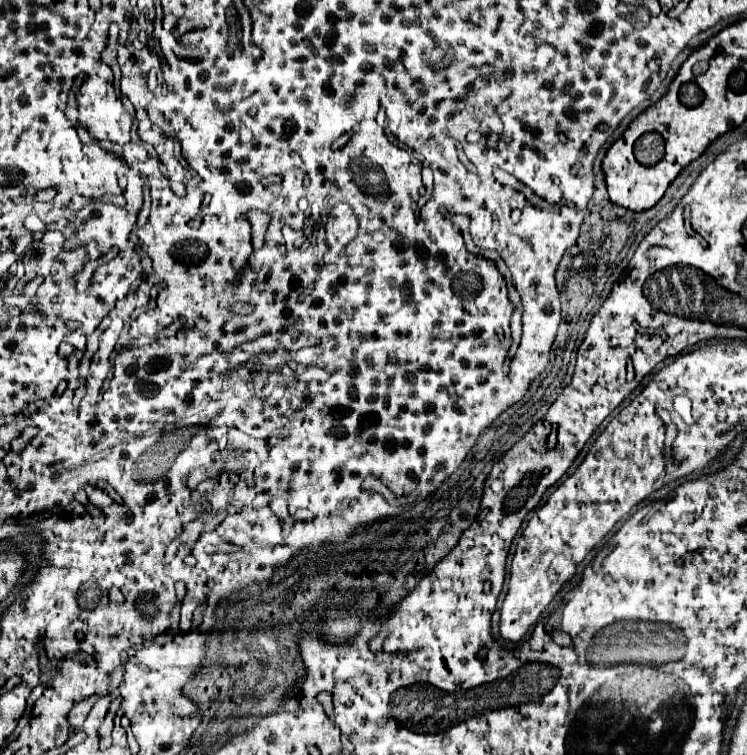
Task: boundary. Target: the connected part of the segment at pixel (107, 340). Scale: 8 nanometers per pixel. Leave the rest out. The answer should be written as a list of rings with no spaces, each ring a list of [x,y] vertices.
[[[118,315],[112,317],[110,327],[103,331],[99,338],[99,348],[98,352],[96,352],[96,358],[104,358],[104,356],[108,356],[108,352],[115,350],[123,326],[124,322],[122,318]]]

